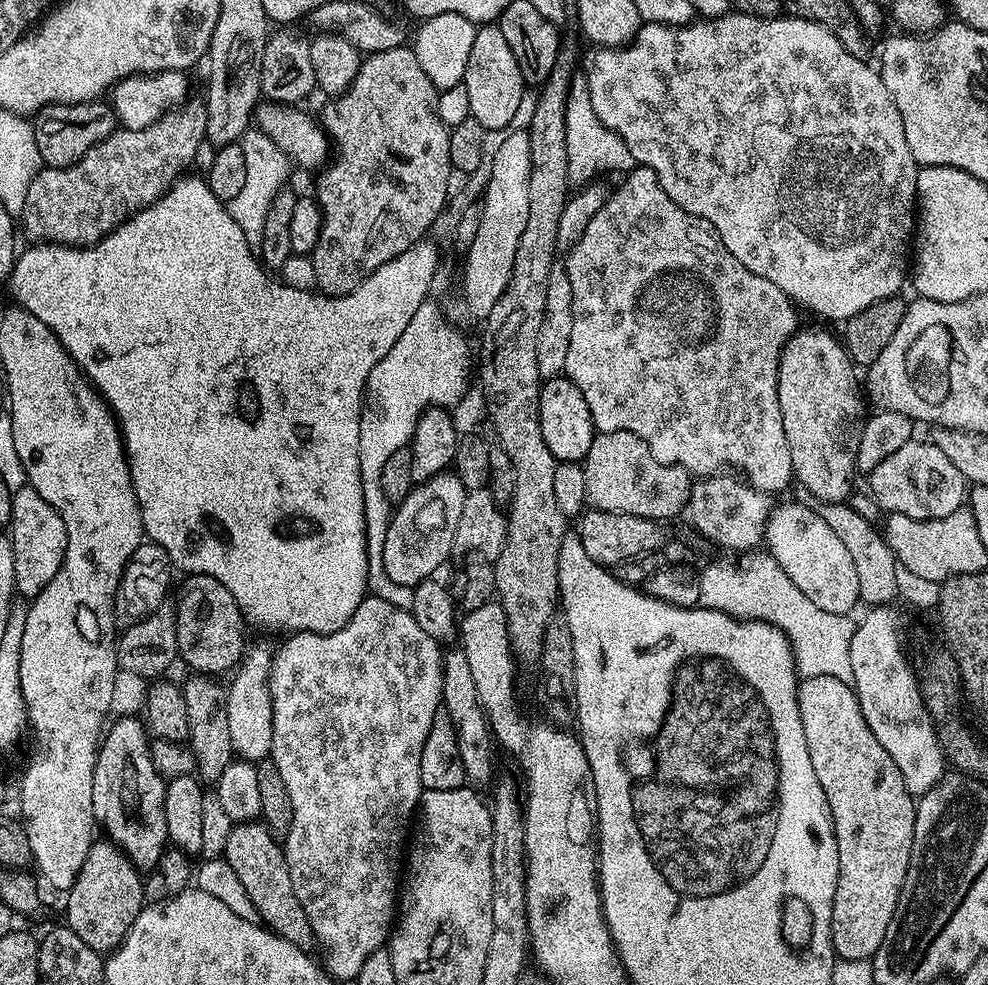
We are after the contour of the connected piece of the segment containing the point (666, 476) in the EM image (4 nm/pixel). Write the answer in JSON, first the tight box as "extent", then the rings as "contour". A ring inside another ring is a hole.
{"extent":[582,430,694,522],"contour":[[[626,430],[597,432],[582,467],[586,474],[588,504],[592,508],[614,514],[634,514],[657,522],[668,522],[671,516],[687,509],[694,483],[685,468],[658,462],[646,442]]]}

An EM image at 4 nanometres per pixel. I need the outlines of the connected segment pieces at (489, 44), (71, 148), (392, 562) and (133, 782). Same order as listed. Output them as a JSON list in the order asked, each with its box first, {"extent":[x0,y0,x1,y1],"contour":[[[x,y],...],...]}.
[{"extent":[463,22,526,130],"contour":[[[488,22],[477,27],[474,47],[470,50],[470,62],[466,62],[463,84],[466,94],[470,94],[471,119],[477,120],[485,130],[507,129],[508,123],[519,114],[526,85],[518,58],[514,58],[514,50],[510,50],[502,30],[495,23]]]},{"extent":[31,102,118,168],"contour":[[[89,102],[51,104],[35,113],[31,125],[43,163],[50,168],[69,168],[79,162],[91,148],[98,146],[106,137],[117,131],[118,121],[111,103]]]},{"extent":[382,470,465,589],"contour":[[[445,470],[428,480],[419,481],[408,491],[408,497],[401,504],[395,505],[390,530],[386,530],[386,546],[382,550],[382,562],[386,566],[386,574],[390,574],[390,582],[398,582],[413,589],[423,580],[437,575],[436,571],[447,562],[448,555],[456,548],[458,518],[462,518],[465,495],[465,488],[459,478]]]},{"extent":[92,716,169,870],"contour":[[[132,716],[114,720],[107,725],[96,749],[92,791],[96,824],[104,827],[103,835],[127,854],[133,866],[151,870],[169,847],[164,809],[166,780],[152,761],[145,721]]]}]

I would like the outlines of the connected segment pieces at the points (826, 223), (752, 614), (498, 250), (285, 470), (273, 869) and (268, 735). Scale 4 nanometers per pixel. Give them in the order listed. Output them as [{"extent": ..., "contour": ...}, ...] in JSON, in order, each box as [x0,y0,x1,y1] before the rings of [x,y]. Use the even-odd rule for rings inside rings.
[{"extent":[582,10,918,322],"contour":[[[732,10],[722,16],[696,18],[691,22],[681,24],[684,25],[676,28],[677,26],[672,24],[645,23],[631,44],[626,44],[622,48],[596,46],[591,49],[592,53],[585,60],[583,57],[582,79],[588,85],[592,109],[598,114],[600,121],[611,132],[620,135],[622,142],[626,142],[630,154],[639,167],[654,170],[662,190],[666,190],[666,194],[673,202],[682,206],[682,210],[686,210],[697,220],[707,224],[720,237],[726,250],[730,250],[730,254],[734,254],[734,258],[738,258],[738,262],[742,262],[742,266],[746,266],[746,270],[758,274],[758,278],[766,278],[766,282],[774,282],[774,286],[778,286],[778,290],[785,292],[788,299],[799,305],[801,309],[809,308],[810,311],[817,312],[818,315],[825,316],[828,320],[843,322],[854,318],[854,314],[866,310],[866,306],[874,306],[874,302],[882,302],[886,298],[897,295],[901,291],[899,288],[906,284],[906,273],[910,268],[910,245],[913,243],[914,229],[917,225],[916,176],[918,165],[914,154],[910,154],[910,146],[906,146],[906,130],[902,130],[902,114],[898,114],[898,106],[894,106],[894,102],[890,98],[890,90],[886,90],[886,82],[880,76],[879,71],[873,65],[871,68],[867,64],[869,62],[867,59],[850,54],[850,50],[846,50],[846,46],[842,46],[842,42],[838,42],[838,38],[834,38],[834,34],[830,34],[830,30],[826,30],[826,26],[813,20],[804,20],[801,16],[781,14],[770,20],[764,20],[761,16],[748,16],[744,12]]]},{"extent":[699,550,850,677],"contour":[[[752,550],[732,559],[736,560],[716,560],[699,569],[699,607],[718,610],[736,620],[761,620],[782,629],[788,645],[792,647],[792,657],[796,659],[796,670],[801,677],[848,676],[850,652],[844,652],[844,620],[836,624],[838,614],[824,616],[826,610],[818,610],[818,606],[814,606],[814,602],[810,602],[810,598],[806,598],[806,594],[802,594],[802,590],[798,590],[794,582],[790,582],[786,570],[782,570],[782,566],[778,566],[778,562],[766,550]]]},{"extent":[460,131,530,321],"contour":[[[509,131],[502,146],[495,151],[491,167],[490,182],[484,190],[482,199],[485,202],[482,226],[470,243],[468,251],[463,253],[464,277],[460,280],[460,292],[464,295],[464,308],[476,319],[483,321],[484,317],[494,310],[494,302],[502,298],[506,286],[510,282],[510,274],[514,270],[514,256],[518,254],[518,242],[522,239],[522,229],[526,226],[526,217],[530,211],[530,138],[527,131]]]},{"extent":[10,174,440,634],"contour":[[[192,174],[181,175],[155,204],[135,212],[96,244],[73,246],[36,242],[25,252],[23,249],[16,257],[10,277],[15,303],[50,326],[93,388],[107,400],[124,439],[124,453],[128,456],[128,469],[138,498],[145,537],[162,546],[173,565],[179,571],[181,568],[184,574],[212,576],[222,582],[222,586],[234,594],[234,602],[238,602],[240,612],[251,627],[253,624],[256,628],[269,628],[283,634],[342,630],[369,591],[358,438],[370,370],[390,354],[402,330],[417,319],[416,311],[425,307],[436,267],[440,264],[438,248],[432,242],[410,246],[410,250],[398,254],[398,258],[378,266],[370,278],[345,296],[325,296],[316,290],[296,291],[266,271],[253,245],[246,242],[242,226],[238,226],[228,213],[225,201],[214,198],[207,183],[196,184],[195,178]]]},{"extent":[222,822,317,953],"contour":[[[236,822],[226,838],[222,859],[238,874],[238,880],[246,886],[250,900],[258,910],[260,920],[286,942],[294,942],[303,952],[311,953],[317,947],[316,936],[312,933],[306,910],[294,894],[294,882],[290,882],[290,870],[284,857],[281,841],[274,839],[262,822]]]},{"extent":[226,647,274,762],"contour":[[[249,647],[231,677],[232,685],[229,683],[226,688],[228,693],[226,710],[230,714],[230,742],[233,753],[241,760],[259,762],[269,759],[272,755],[274,714],[268,679],[272,673],[273,655],[271,647],[269,649]]]}]

